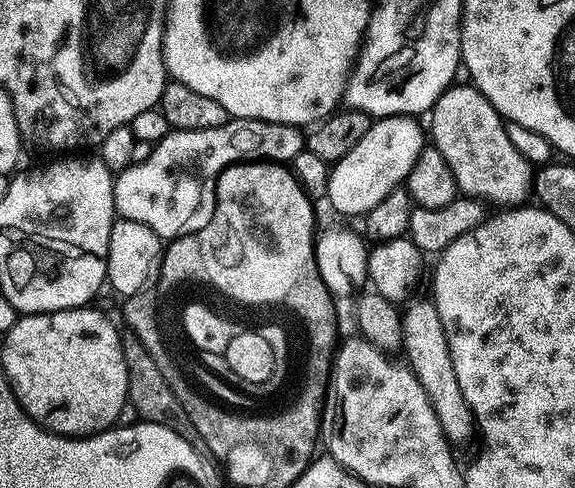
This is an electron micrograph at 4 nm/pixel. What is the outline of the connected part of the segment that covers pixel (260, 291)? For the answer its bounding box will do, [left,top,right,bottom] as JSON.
[157,161,329,309]

